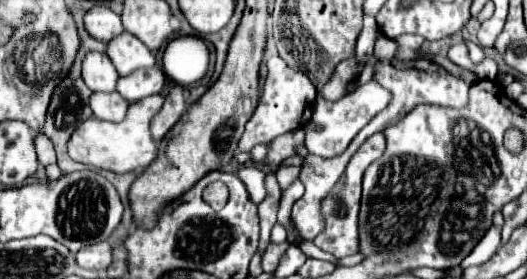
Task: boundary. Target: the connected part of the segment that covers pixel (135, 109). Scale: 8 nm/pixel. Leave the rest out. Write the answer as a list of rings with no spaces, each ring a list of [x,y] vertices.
[[[157,94],[157,96],[149,96],[145,100],[137,100],[137,102],[129,104],[125,120],[121,120],[117,124],[97,120],[97,118],[89,118],[89,120],[81,122],[67,142],[69,156],[75,162],[103,168],[103,170],[111,170],[117,174],[147,168],[157,156],[157,144],[151,138],[149,122],[161,110],[161,104],[163,104],[163,96]]]

